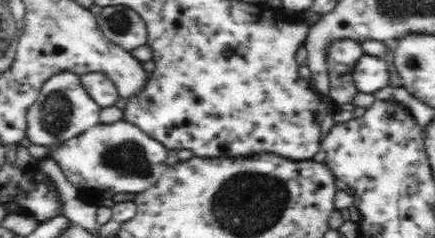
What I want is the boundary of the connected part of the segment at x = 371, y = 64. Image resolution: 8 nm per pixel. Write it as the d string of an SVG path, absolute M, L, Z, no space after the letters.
M364 54L355 62L353 81L362 93L373 94L390 84L389 64L383 57Z

